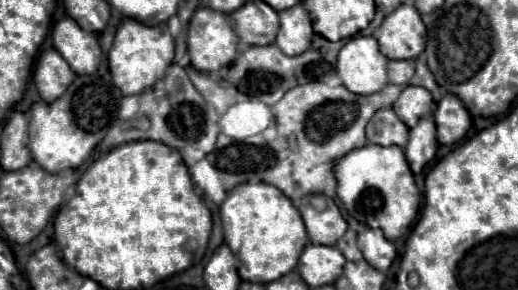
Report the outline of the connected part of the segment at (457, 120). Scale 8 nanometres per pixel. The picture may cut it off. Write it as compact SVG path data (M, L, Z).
M452 93L442 97L442 101L438 103L434 121L438 127L438 141L442 145L454 145L466 135L472 125L472 117L466 111L464 103Z

